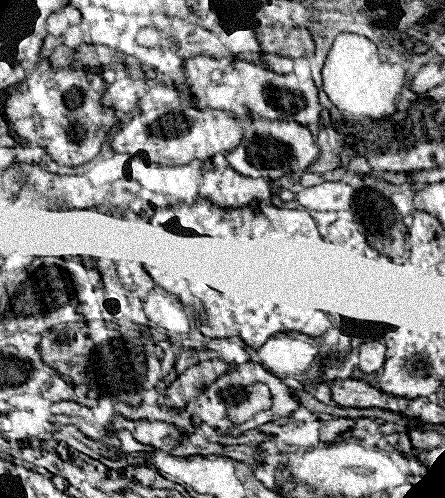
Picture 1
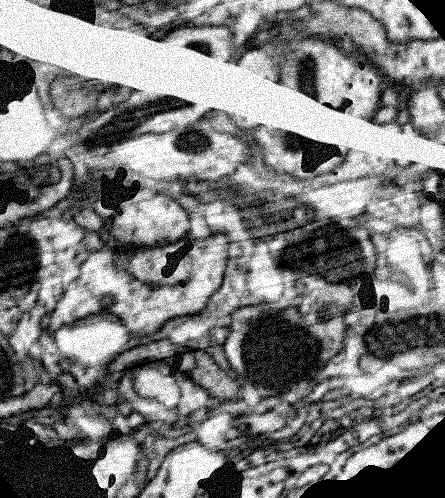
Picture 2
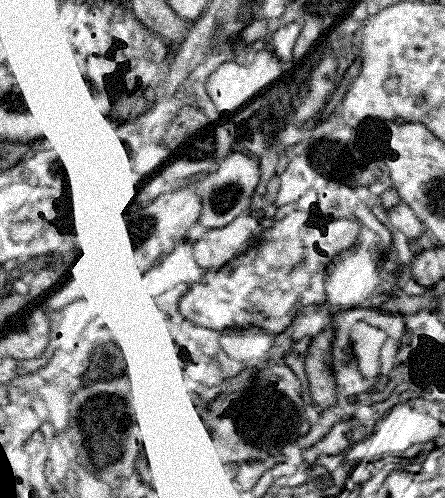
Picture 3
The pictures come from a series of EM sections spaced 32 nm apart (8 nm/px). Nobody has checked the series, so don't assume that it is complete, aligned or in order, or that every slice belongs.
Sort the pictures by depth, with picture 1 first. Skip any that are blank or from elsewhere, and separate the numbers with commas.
1, 3, 2

